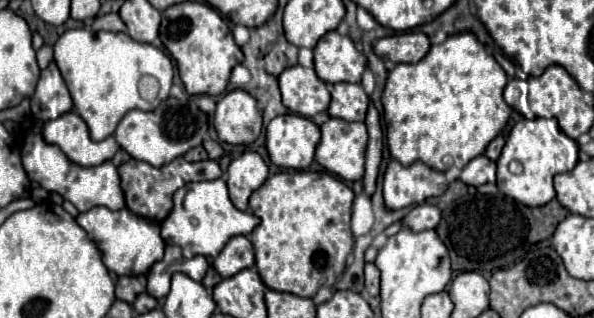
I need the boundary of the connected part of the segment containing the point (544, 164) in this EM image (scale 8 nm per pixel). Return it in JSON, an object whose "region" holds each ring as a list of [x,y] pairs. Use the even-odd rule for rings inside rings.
{"region":[[[521,119],[509,133],[507,143],[503,147],[501,157],[497,159],[499,165],[499,189],[513,197],[515,201],[527,205],[527,207],[543,207],[551,199],[555,199],[555,187],[553,177],[557,173],[571,171],[577,163],[577,141],[567,137],[555,119]],[[519,161],[523,165],[523,171],[519,175],[509,171],[509,163]]]}

